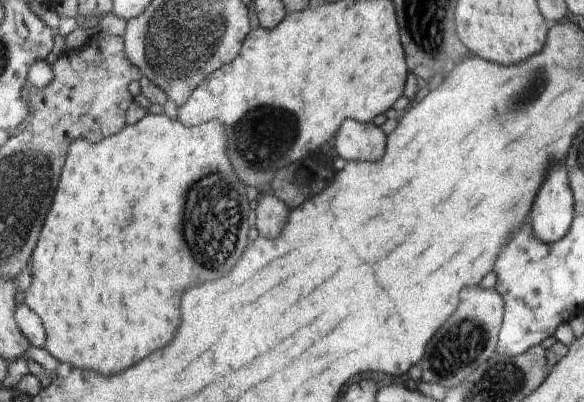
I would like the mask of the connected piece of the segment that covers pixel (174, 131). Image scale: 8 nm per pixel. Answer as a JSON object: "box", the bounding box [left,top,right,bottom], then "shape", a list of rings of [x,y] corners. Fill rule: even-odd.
{"box":[24,113,249,374],"shape":[[[145,113],[135,124],[125,124],[123,130],[95,144],[87,142],[85,138],[77,138],[75,142],[71,142],[70,149],[67,150],[65,168],[62,169],[61,180],[58,182],[59,190],[55,192],[55,206],[51,206],[51,214],[47,214],[47,226],[43,226],[43,238],[39,238],[39,246],[35,248],[31,260],[33,282],[25,291],[24,299],[24,303],[42,318],[43,326],[46,327],[44,348],[61,364],[67,363],[75,368],[89,366],[93,370],[103,370],[103,374],[117,374],[129,368],[137,360],[145,358],[149,352],[163,348],[175,336],[175,330],[179,326],[179,298],[187,288],[219,278],[219,274],[225,274],[237,262],[243,248],[247,246],[249,200],[245,186],[235,174],[231,160],[225,152],[225,142],[227,142],[225,126],[217,118],[187,128],[181,122],[167,118],[165,113],[161,115]]]}

